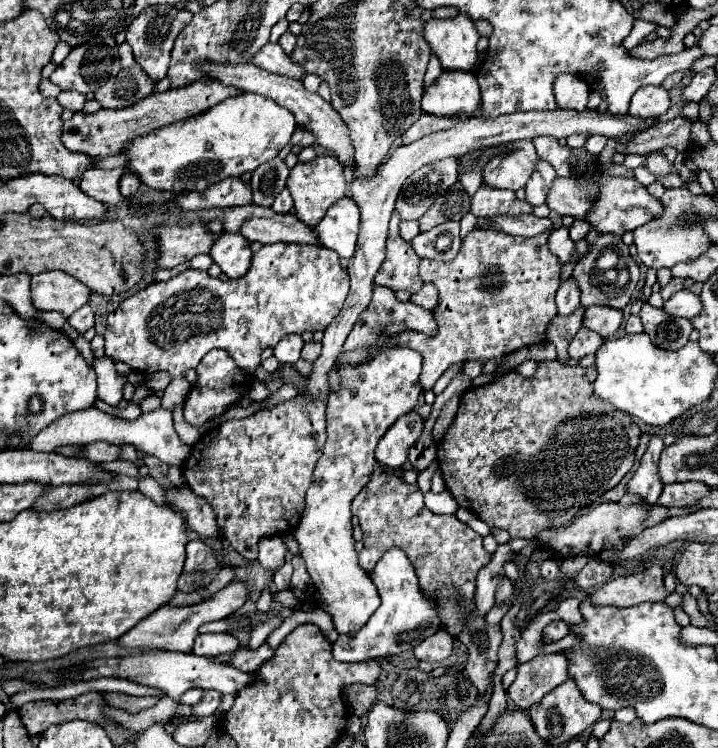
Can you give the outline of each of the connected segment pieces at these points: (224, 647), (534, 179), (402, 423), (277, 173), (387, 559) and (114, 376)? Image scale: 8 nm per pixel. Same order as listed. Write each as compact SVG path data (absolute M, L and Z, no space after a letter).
M200 634L194 644L198 656L220 656L238 648L238 640L232 634Z
M538 158L538 164L536 164L536 170L532 172L528 184L524 186L526 190L526 202L532 204L532 206L540 206L546 202L546 194L550 190L550 184L556 180L556 172L554 168L546 162L546 160L540 160Z
M416 412L402 416L380 440L376 448L376 460L388 468L400 468L408 460L408 450L418 442L424 422Z
M282 158L268 160L266 164L260 164L258 170L252 172L252 204L258 206L272 206L274 198L282 192L288 178L288 166Z
M400 548L388 550L382 556L382 560L376 564L376 572L372 572L370 578L380 592L382 604L370 616L368 624L354 638L338 636L338 640L334 642L336 660L358 662L358 660L370 660L370 658L398 656L402 652L412 650L424 638L438 632L440 622L438 622L438 614L436 614L436 602L434 602L434 598L422 594L414 566L410 564L410 560L406 558L406 554Z
M108 356L94 358L94 370L98 376L98 398L108 402L110 406L118 406L122 400L124 378L116 372L114 360L110 360Z

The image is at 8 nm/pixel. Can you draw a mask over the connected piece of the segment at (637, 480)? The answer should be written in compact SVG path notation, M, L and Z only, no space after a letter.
M652 436L646 454L640 460L640 466L634 470L632 478L626 484L626 492L640 496L644 502L656 504L660 492L662 492L662 482L660 482L660 474L658 474L658 460L660 454L664 450L662 438L660 436Z

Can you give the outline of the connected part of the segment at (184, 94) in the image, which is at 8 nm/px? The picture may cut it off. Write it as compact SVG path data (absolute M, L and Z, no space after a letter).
M198 80L194 84L182 86L182 88L174 88L168 92L160 92L160 94L152 94L148 98L144 98L138 104L132 104L128 108L122 110L98 110L94 114L84 114L84 112L76 112L68 122L64 122L62 126L62 144L70 150L70 152L82 152L88 154L92 158L96 156L112 156L112 154L120 154L124 142L136 138L136 136L144 136L156 128L174 124L178 120L186 120L192 118L196 114L202 114L206 110L210 110L212 106L220 104L226 98L238 96L242 94L240 88L234 86L224 86L218 80Z

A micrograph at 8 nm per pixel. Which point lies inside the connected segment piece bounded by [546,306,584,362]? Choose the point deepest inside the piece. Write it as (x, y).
(562, 329)

